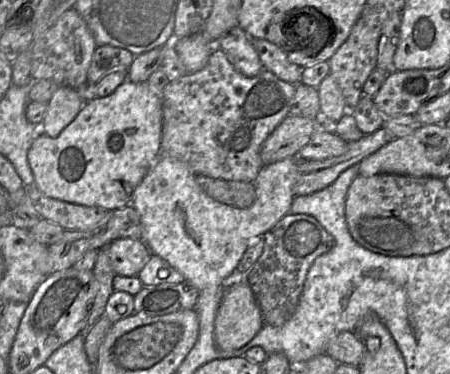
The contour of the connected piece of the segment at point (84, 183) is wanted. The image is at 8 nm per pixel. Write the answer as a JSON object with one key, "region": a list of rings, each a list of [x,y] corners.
{"region":[[[126,80],[112,94],[102,98],[95,98],[85,102],[76,118],[65,127],[57,137],[50,137],[44,133],[38,133],[34,138],[28,153],[27,159],[34,176],[34,185],[46,196],[61,201],[75,203],[89,207],[102,207],[107,211],[114,211],[120,208],[132,207],[137,187],[148,173],[154,168],[159,157],[163,130],[163,109],[161,94],[154,91],[148,82],[134,83]]]}

